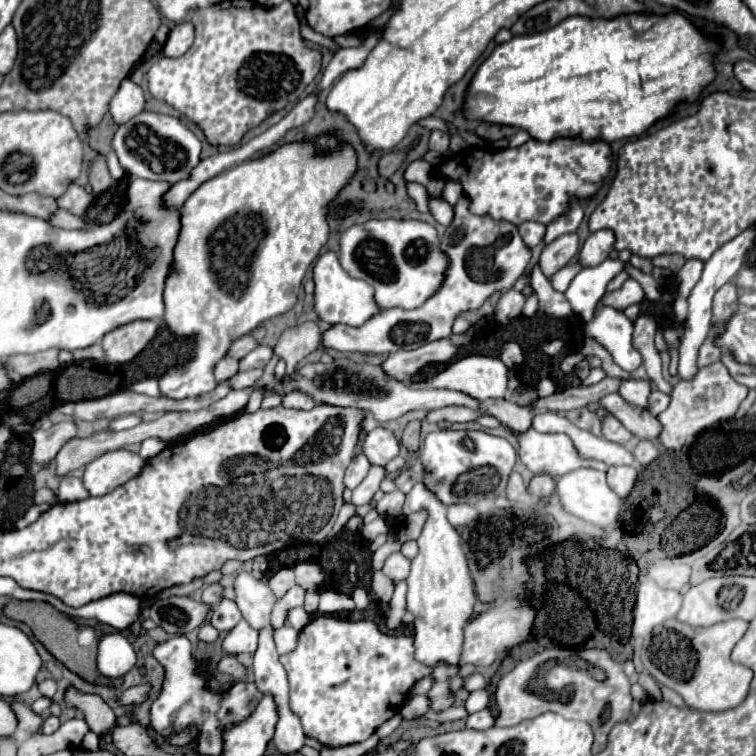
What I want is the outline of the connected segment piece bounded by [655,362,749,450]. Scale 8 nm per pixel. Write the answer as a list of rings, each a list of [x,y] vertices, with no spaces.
[[[721,362],[699,368],[691,380],[679,380],[673,386],[669,408],[657,416],[663,430],[655,438],[655,442],[667,450],[679,450],[689,438],[697,436],[701,430],[713,426],[719,420],[733,418],[741,402],[747,398],[747,392],[749,388],[735,382]]]

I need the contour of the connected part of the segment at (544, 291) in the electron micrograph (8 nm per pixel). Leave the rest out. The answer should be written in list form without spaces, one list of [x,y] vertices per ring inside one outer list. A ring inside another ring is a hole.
[[[537,264],[531,268],[531,286],[539,296],[539,308],[543,312],[547,312],[551,316],[557,316],[557,318],[571,316],[573,310],[571,310],[569,300],[561,292],[553,290],[551,282],[543,276],[543,272],[537,268]]]

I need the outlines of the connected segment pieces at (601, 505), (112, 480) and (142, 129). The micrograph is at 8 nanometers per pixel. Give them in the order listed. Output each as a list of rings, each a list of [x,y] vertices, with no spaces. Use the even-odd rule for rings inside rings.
[[[579,468],[579,470],[573,470],[565,476],[561,476],[557,480],[557,496],[559,496],[561,506],[569,514],[573,514],[589,524],[597,524],[597,526],[609,526],[611,522],[615,522],[623,508],[623,500],[607,484],[607,474],[599,472],[595,468]]]
[[[125,448],[105,452],[103,456],[95,458],[91,464],[85,466],[83,484],[91,496],[103,496],[137,476],[143,466],[145,460]]]
[[[141,112],[127,124],[119,126],[113,138],[113,150],[127,174],[173,184],[175,180],[187,178],[191,168],[199,162],[201,140],[175,116],[159,112]]]

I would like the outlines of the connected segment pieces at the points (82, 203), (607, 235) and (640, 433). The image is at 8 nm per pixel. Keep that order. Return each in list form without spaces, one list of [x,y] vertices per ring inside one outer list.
[[[69,184],[67,192],[57,200],[59,208],[63,208],[75,216],[85,216],[85,212],[93,206],[93,202],[95,202],[95,194],[85,192],[77,184]]]
[[[611,230],[593,232],[581,248],[579,262],[583,266],[595,266],[595,264],[603,262],[609,256],[609,252],[613,250],[613,244],[615,244],[615,234]]]
[[[619,392],[607,394],[605,398],[601,398],[599,402],[601,406],[605,406],[609,412],[613,412],[613,416],[637,438],[655,438],[659,434],[659,422],[655,420],[653,414],[631,408],[631,404],[627,404]]]

